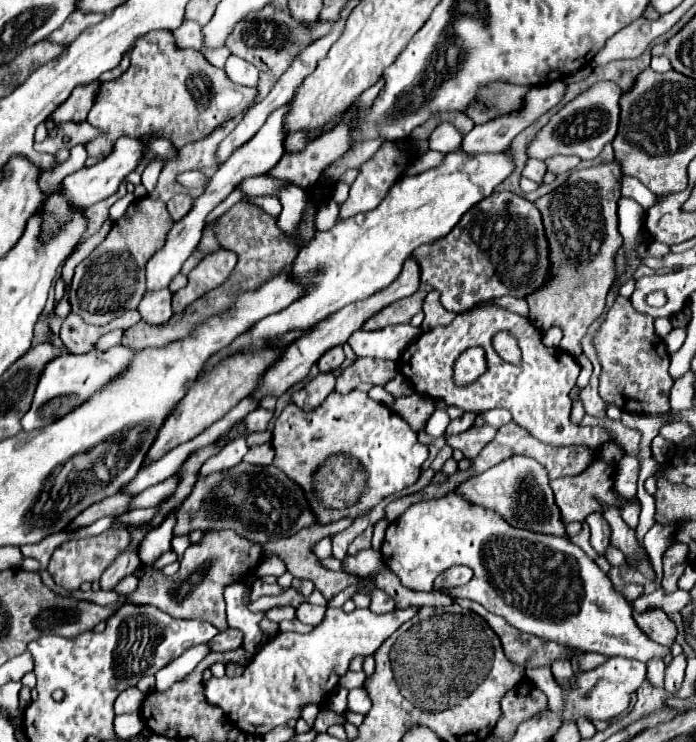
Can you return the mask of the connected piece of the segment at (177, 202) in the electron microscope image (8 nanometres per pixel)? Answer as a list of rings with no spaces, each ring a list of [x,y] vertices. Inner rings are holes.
[[[183,192],[183,194],[177,194],[177,196],[173,196],[169,200],[167,210],[169,210],[169,214],[171,214],[173,220],[181,220],[189,212],[191,204],[193,204],[193,196],[189,196],[187,192]]]

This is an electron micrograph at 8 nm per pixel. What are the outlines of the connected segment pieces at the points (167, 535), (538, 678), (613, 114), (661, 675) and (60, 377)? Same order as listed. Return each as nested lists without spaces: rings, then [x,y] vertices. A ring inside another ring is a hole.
[[[173,508],[167,518],[151,530],[138,547],[138,557],[143,564],[153,564],[161,554],[171,550],[171,538],[173,538],[173,522],[177,516],[177,508]]]
[[[550,666],[526,669],[525,677],[531,680],[549,698],[549,708],[553,712],[563,712],[565,710],[563,688],[556,683]]]
[[[601,80],[591,88],[583,90],[577,98],[573,98],[559,112],[555,112],[551,120],[535,134],[535,138],[527,146],[527,156],[537,160],[545,160],[557,154],[573,154],[579,156],[581,160],[597,158],[603,146],[609,144],[617,134],[621,94],[623,90],[611,80]]]
[[[649,660],[647,664],[647,680],[657,688],[665,686],[665,662],[663,660]]]
[[[115,346],[111,350],[91,350],[87,354],[65,354],[51,360],[37,384],[35,398],[31,404],[31,410],[21,418],[21,426],[25,432],[31,432],[35,428],[43,428],[59,420],[61,416],[73,412],[77,406],[83,406],[93,394],[101,392],[111,380],[115,380],[121,372],[129,368],[129,364],[135,358],[135,350],[129,350],[127,346]]]

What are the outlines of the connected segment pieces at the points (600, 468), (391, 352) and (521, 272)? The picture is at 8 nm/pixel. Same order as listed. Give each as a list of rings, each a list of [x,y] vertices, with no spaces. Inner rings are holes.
[[[595,460],[583,474],[579,476],[567,476],[567,478],[557,478],[557,480],[551,480],[551,488],[555,492],[555,502],[561,510],[561,520],[563,524],[569,524],[569,522],[583,522],[585,520],[585,514],[591,514],[595,510],[601,512],[601,506],[603,504],[613,504],[613,506],[619,506],[619,496],[613,488],[613,478],[615,478],[615,468],[613,466],[607,466],[603,464],[601,460]]]
[[[395,324],[381,328],[381,330],[357,330],[347,342],[355,350],[359,358],[373,356],[385,360],[397,360],[407,346],[419,336],[419,328],[411,324]]]
[[[507,190],[493,192],[489,198],[483,198],[477,206],[463,214],[459,224],[445,238],[433,242],[431,246],[419,246],[411,258],[415,258],[421,268],[421,282],[439,290],[441,304],[453,312],[471,310],[477,302],[505,294],[525,298],[545,282],[549,270],[549,252],[539,210],[533,202]]]

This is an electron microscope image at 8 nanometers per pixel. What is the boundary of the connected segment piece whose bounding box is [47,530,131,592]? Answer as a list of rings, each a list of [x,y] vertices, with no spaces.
[[[107,530],[107,532],[103,532],[99,536],[91,536],[91,538],[69,540],[69,542],[63,542],[61,546],[55,548],[47,570],[57,586],[65,588],[67,592],[75,592],[75,590],[79,590],[79,586],[83,582],[91,582],[91,584],[99,582],[103,570],[107,570],[113,564],[113,560],[119,554],[123,554],[129,546],[131,546],[131,534],[129,532],[115,532],[115,530]]]

